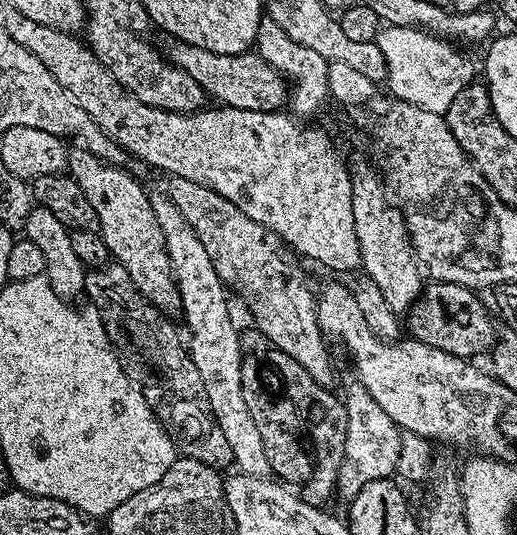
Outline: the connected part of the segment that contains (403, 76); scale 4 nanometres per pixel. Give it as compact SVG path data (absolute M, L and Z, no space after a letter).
M385 26L375 39L380 53L383 55L383 66L387 69L387 84L399 102L408 103L426 112L444 115L455 99L456 94L469 86L473 79L473 65L462 55L455 51L453 44L435 36L427 35L422 30Z

